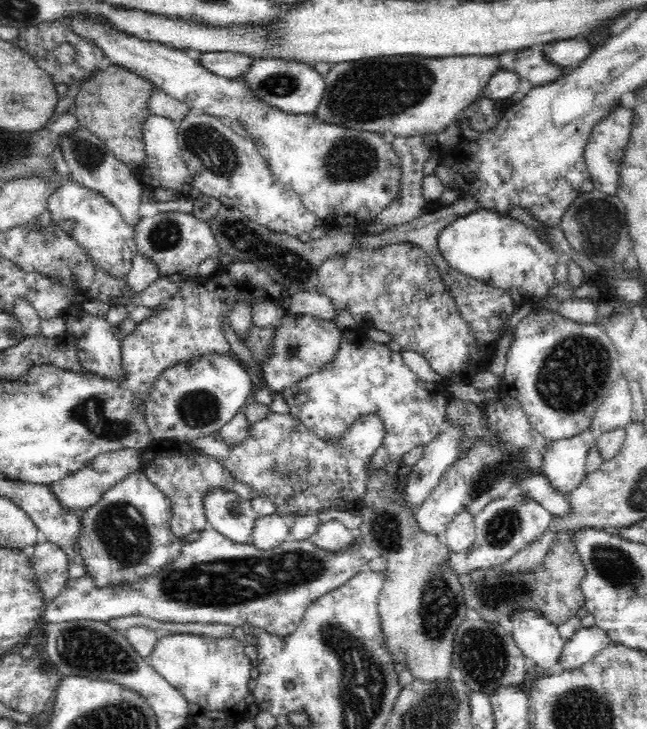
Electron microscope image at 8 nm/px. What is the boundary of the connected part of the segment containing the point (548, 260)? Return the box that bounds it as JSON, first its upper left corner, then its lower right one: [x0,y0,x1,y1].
[437,208,556,298]

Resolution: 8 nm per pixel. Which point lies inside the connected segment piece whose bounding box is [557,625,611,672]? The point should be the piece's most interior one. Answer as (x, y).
(588, 642)

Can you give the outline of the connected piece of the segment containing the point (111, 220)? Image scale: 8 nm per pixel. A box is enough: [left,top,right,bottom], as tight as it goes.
[47,180,138,277]

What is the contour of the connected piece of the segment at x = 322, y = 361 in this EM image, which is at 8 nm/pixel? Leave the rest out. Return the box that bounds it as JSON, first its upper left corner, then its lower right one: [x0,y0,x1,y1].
[263,312,342,393]

